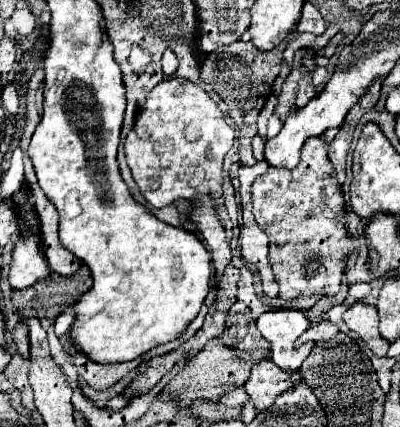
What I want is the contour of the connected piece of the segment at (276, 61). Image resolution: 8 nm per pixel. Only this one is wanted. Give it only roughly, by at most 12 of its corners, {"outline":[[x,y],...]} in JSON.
{"outline":[[290,32],[268,52],[236,40],[202,62],[240,132],[242,166],[256,164],[256,118],[272,94]]}

